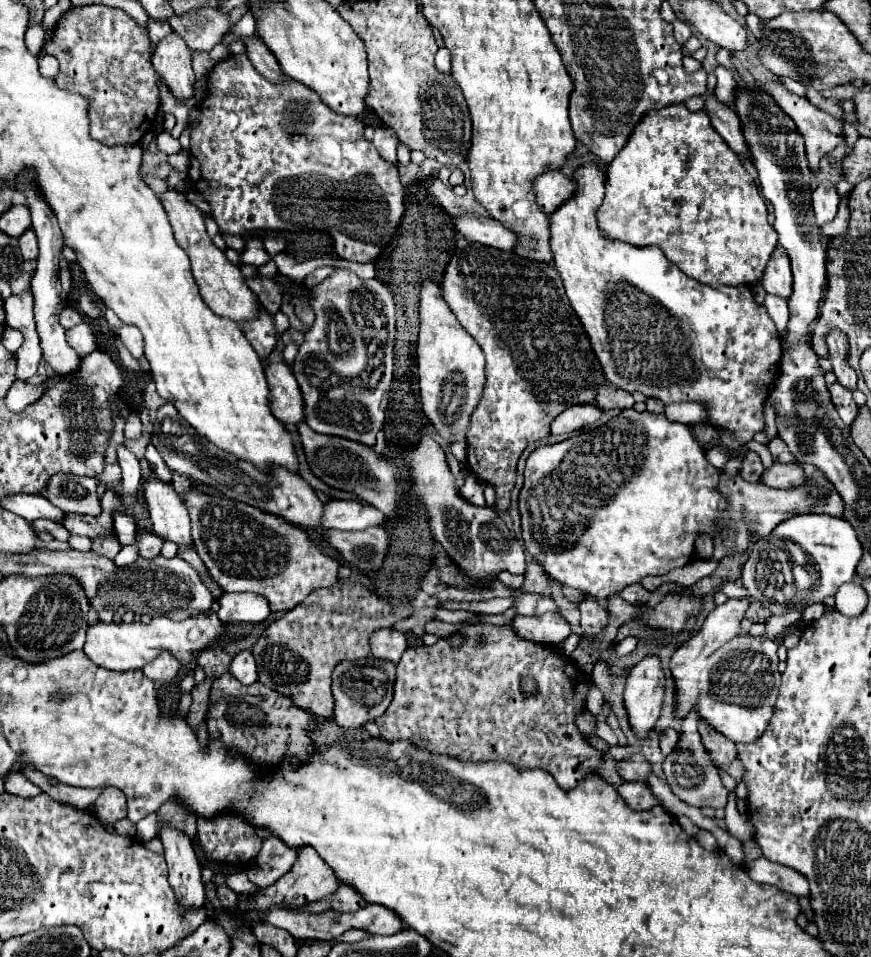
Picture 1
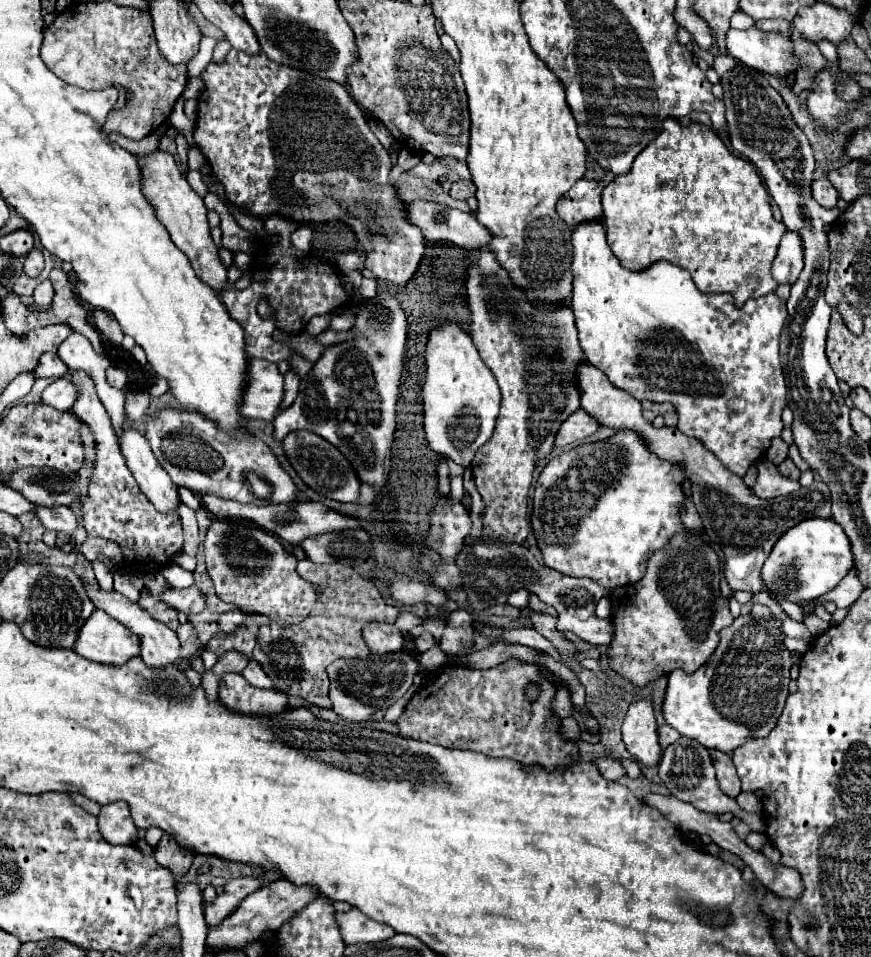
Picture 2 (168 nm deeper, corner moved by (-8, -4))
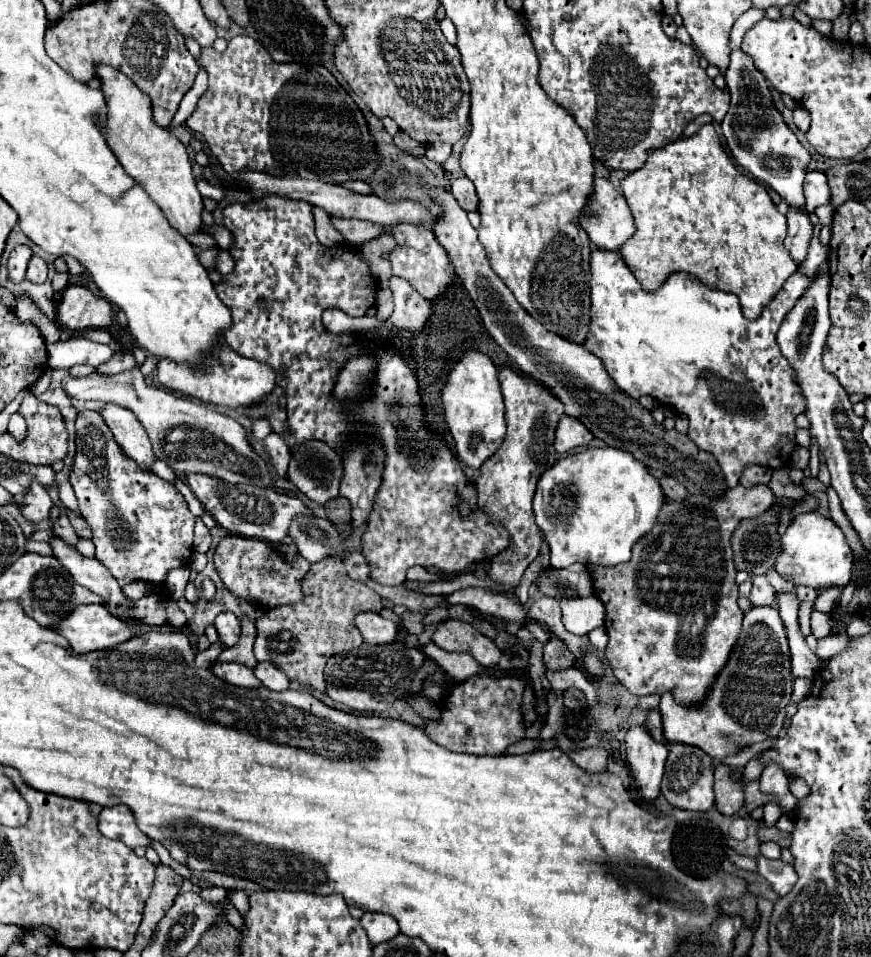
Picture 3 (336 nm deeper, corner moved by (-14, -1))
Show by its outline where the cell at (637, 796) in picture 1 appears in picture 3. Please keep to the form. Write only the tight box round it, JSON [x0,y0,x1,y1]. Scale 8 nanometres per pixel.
[758,857,798,897]

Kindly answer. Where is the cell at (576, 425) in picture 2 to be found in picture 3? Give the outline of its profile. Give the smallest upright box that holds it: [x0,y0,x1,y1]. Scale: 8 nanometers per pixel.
[554,415,594,453]

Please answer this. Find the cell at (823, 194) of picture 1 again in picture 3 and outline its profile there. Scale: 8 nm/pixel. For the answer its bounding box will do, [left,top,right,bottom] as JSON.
[804,171,830,213]

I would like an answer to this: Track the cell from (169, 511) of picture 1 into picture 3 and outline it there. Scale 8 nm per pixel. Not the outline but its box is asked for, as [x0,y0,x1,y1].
[100,403,154,469]

